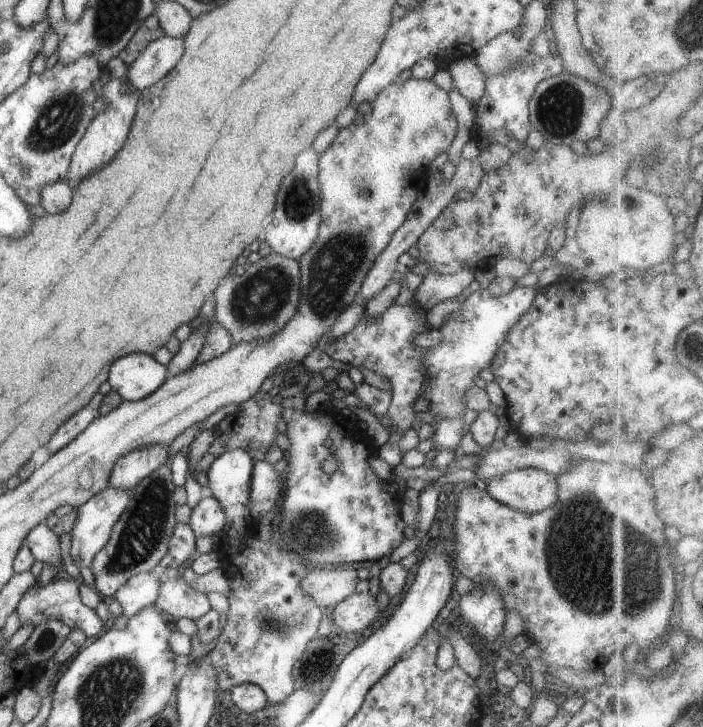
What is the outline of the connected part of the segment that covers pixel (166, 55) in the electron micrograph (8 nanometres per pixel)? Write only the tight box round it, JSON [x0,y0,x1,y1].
[127,36,182,90]

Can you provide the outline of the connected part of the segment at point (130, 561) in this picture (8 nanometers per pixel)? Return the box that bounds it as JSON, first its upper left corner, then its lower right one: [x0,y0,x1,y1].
[89,462,177,602]

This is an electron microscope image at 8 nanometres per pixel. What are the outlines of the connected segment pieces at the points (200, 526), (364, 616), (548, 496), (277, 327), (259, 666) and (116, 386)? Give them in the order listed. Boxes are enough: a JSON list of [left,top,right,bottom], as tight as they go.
[[190,496,225,539],[328,592,379,632],[482,467,558,514],[212,252,300,344],[209,533,325,705],[108,354,168,401]]

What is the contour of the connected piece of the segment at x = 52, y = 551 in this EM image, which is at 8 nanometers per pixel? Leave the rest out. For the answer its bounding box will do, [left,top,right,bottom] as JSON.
[24,522,64,577]

